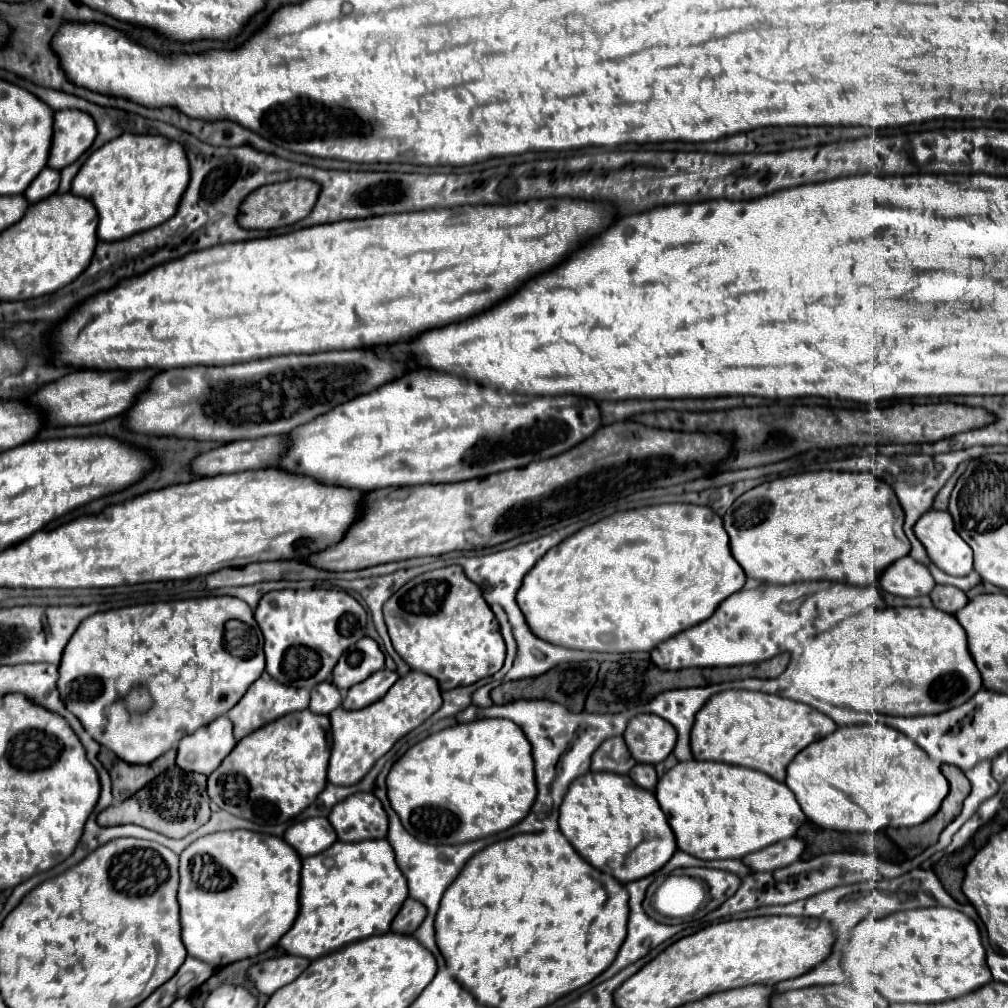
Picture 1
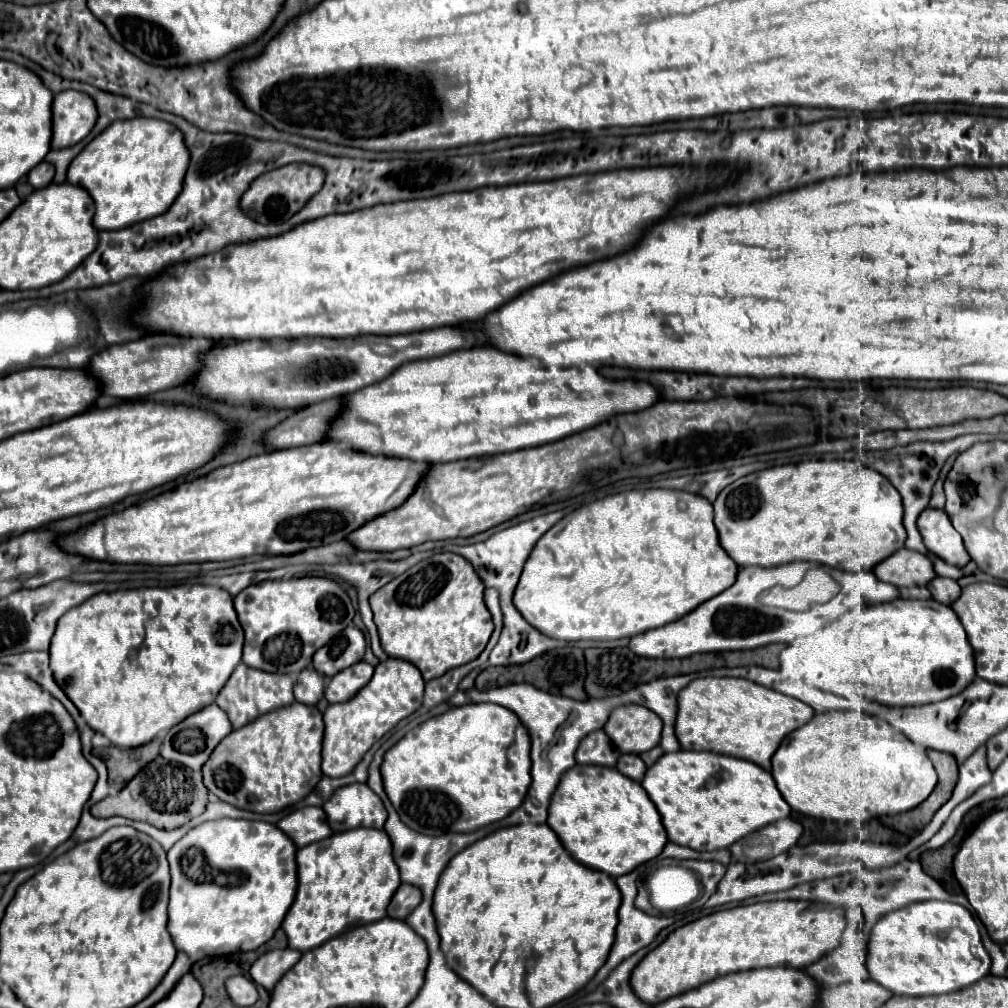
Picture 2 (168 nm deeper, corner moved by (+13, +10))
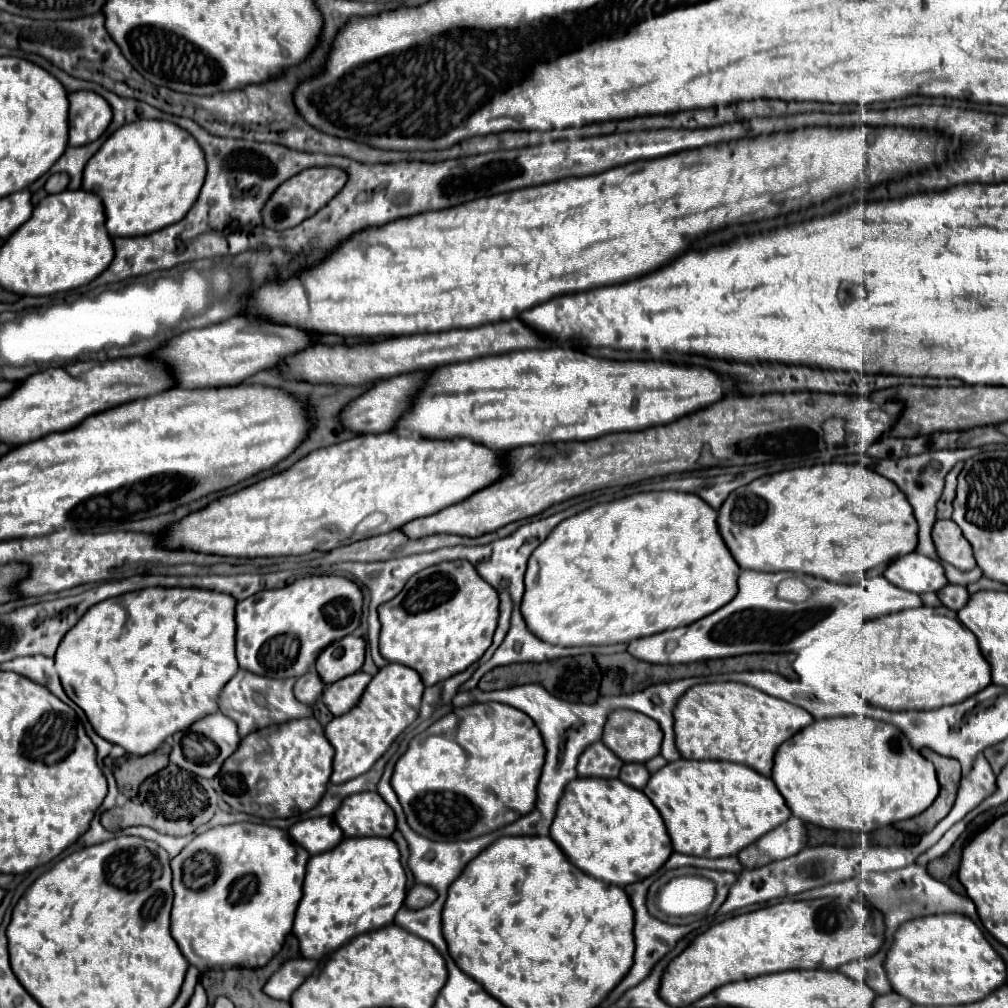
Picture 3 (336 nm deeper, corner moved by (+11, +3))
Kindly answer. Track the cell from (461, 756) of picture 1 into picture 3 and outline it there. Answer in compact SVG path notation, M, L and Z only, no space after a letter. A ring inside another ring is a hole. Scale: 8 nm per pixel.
M494 701L474 703L454 709L410 741L408 751L394 767L392 787L400 797L408 825L416 833L434 841L474 839L510 825L514 819L524 817L534 809L544 755L544 739L536 723L524 711Z

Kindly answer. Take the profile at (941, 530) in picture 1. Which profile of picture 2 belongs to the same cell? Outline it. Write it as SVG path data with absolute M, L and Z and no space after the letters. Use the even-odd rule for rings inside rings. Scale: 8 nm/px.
M926 508L916 522L924 546L936 554L938 558L942 558L948 564L954 566L966 566L970 562L970 556L962 544L960 534L954 530L954 526L950 524L950 518L944 510L936 510L936 508Z

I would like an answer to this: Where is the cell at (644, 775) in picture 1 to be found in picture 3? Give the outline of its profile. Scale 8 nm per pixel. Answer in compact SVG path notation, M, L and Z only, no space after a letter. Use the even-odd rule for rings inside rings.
M624 763L622 771L620 771L620 779L630 787L644 789L650 779L650 773L646 771L646 767L642 763Z

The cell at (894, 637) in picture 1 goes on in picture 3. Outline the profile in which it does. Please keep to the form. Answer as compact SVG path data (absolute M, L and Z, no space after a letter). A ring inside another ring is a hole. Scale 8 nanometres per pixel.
M924 605L918 609L904 609L886 617L878 617L874 621L866 621L862 629L854 635L820 639L818 643L812 643L798 653L794 661L794 671L798 673L800 683L812 689L828 683L836 691L854 691L866 703L874 703L876 707L888 711L922 711L954 705L992 683L990 665L982 657L974 633L960 623L956 611L950 611L944 605L936 609Z

